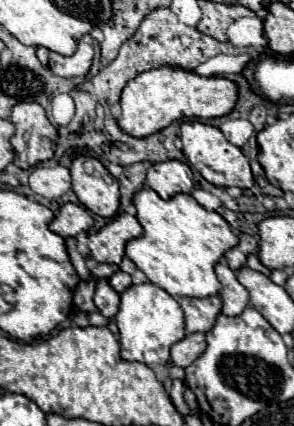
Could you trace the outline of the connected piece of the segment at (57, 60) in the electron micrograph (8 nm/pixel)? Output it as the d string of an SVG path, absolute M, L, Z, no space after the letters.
M79 42L73 56L61 56L57 52L51 52L51 50L43 48L43 46L39 46L37 48L37 58L41 60L43 66L47 66L57 76L63 76L63 78L85 76L89 72L89 68L91 68L93 46L89 42Z

